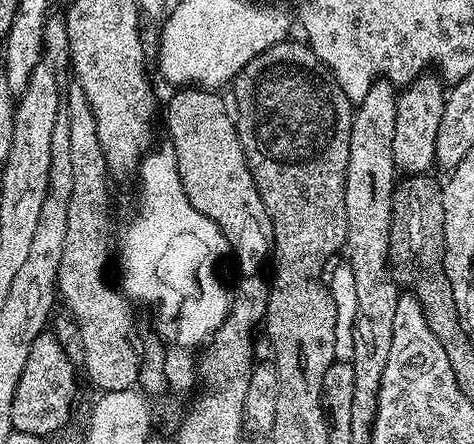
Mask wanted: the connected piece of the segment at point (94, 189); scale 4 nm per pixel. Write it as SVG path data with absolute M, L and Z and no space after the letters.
M77 82L65 91L65 114L69 117L69 162L73 165L73 193L69 193L69 217L65 221L65 249L61 252L57 295L67 306L75 327L79 330L79 347L83 350L83 363L91 383L104 391L130 391L139 381L140 352L135 352L131 340L131 311L122 290L111 288L106 279L107 262L113 259L113 231L111 235L111 191L107 188L109 172L105 155L101 153L101 141L97 141L97 117L85 97L85 89Z

